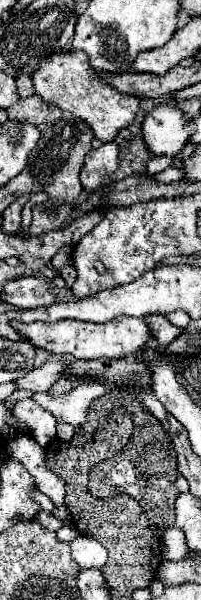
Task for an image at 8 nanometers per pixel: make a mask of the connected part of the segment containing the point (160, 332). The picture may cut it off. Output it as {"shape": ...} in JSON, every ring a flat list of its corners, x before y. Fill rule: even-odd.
{"shape":[[149,314,143,320,145,324,151,324,151,328,155,328,155,338,159,340,159,344,169,344,181,334,181,328,173,326,163,314]]}

